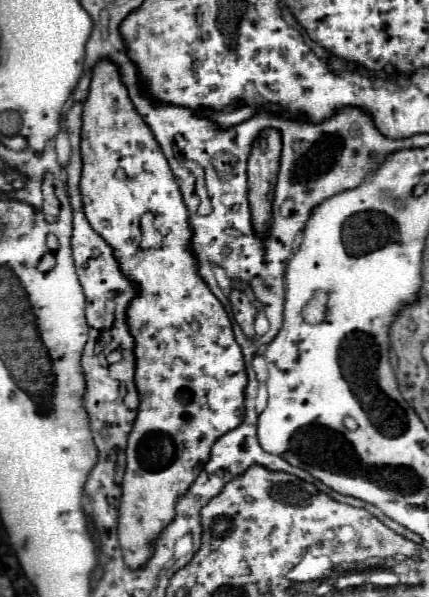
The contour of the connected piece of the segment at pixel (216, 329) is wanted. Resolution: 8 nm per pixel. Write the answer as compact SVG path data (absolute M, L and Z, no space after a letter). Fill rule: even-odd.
M107 60L95 66L91 90L83 104L81 156L81 198L85 216L91 228L113 248L121 272L137 286L137 298L129 302L127 326L135 340L135 386L141 394L141 402L127 446L127 472L119 506L119 544L127 566L141 568L153 554L153 540L175 518L177 498L189 490L203 464L209 460L213 442L241 424L245 416L243 390L247 386L247 374L241 348L231 330L231 320L197 274L195 256L187 248L191 242L189 214L173 172L149 126L133 108L127 88L119 82L117 66ZM147 212L155 216L155 228L163 234L161 250L141 248L139 224L141 216Z

